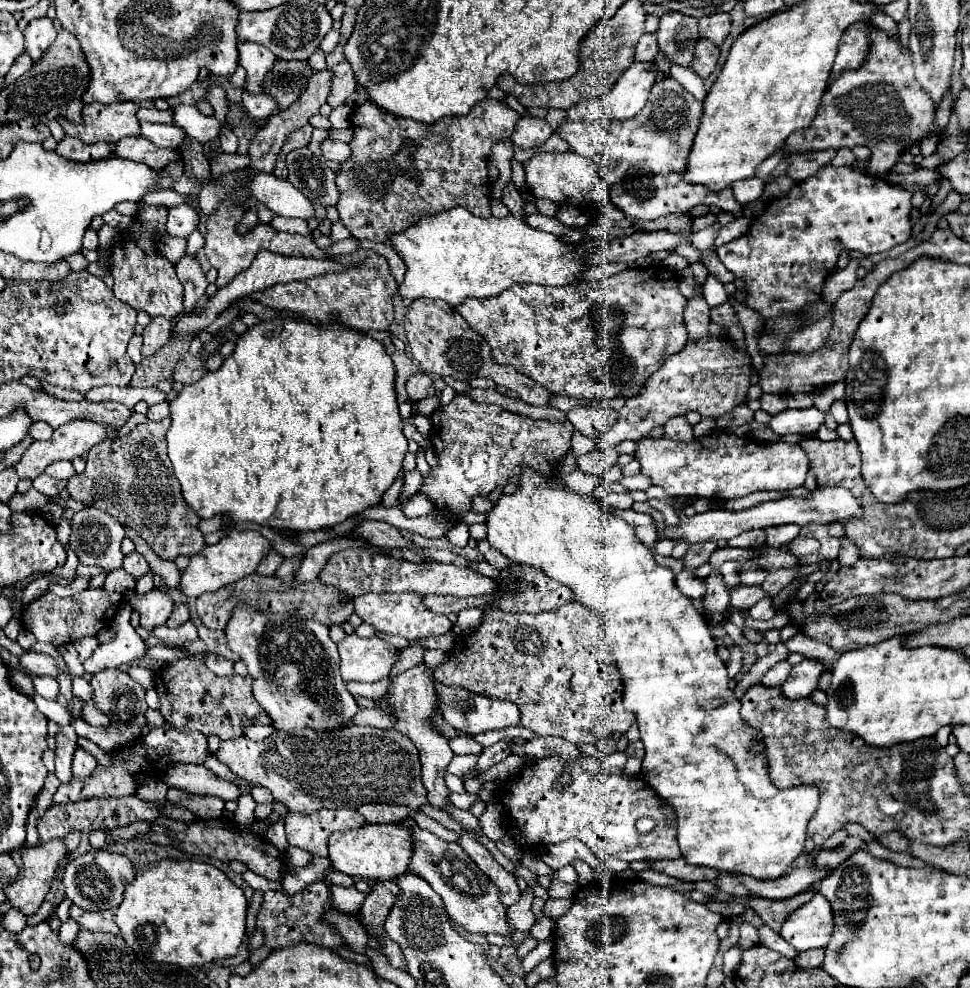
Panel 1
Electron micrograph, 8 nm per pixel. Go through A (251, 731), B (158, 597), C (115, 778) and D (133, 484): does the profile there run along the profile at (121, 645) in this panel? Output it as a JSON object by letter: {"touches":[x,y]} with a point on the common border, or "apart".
{"A":"apart","B":{"touches":[129,604]},"C":"apart","D":"apart"}

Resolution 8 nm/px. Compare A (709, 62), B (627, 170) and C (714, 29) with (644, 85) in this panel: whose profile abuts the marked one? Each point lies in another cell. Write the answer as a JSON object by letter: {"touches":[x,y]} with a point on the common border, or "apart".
{"A":"apart","B":{"touches":[644,104]},"C":"apart"}

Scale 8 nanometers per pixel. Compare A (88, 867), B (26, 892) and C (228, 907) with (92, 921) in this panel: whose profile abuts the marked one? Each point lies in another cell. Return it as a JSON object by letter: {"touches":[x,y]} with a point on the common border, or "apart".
{"A":{"touches":[91,911]},"B":"apart","C":{"touches":[115,923]}}

